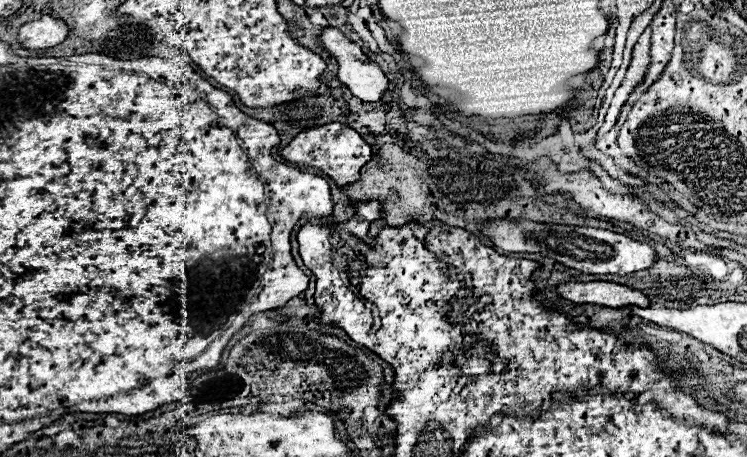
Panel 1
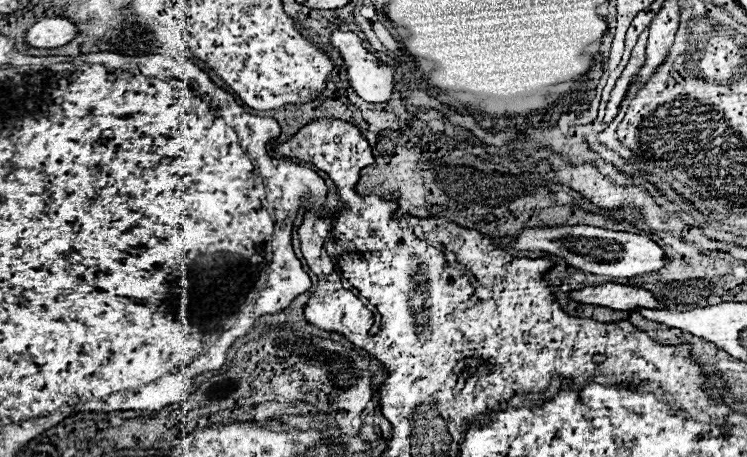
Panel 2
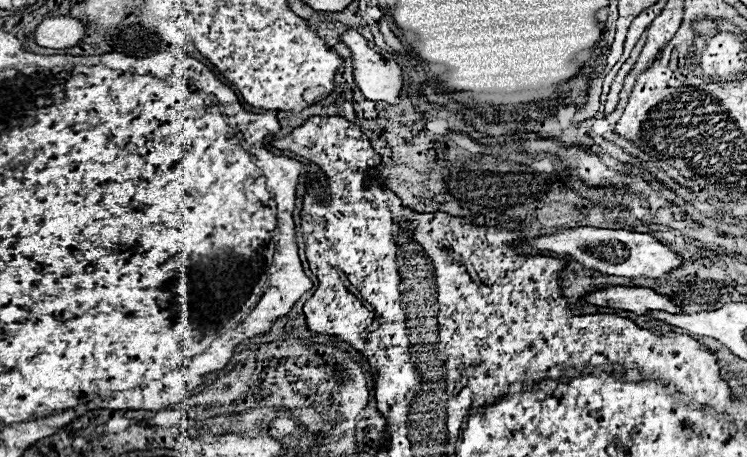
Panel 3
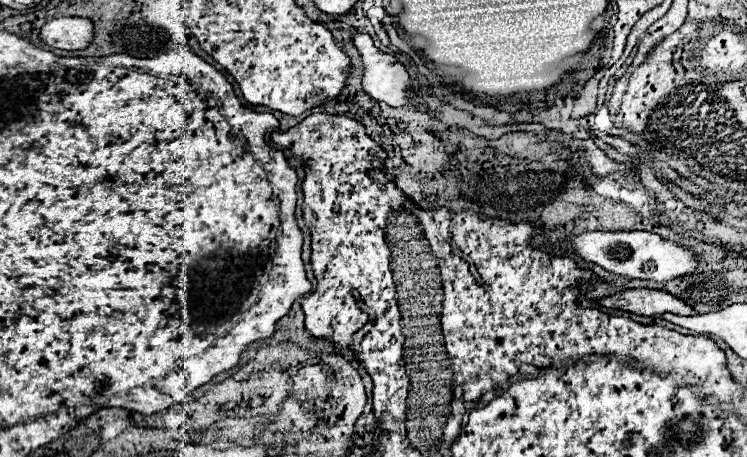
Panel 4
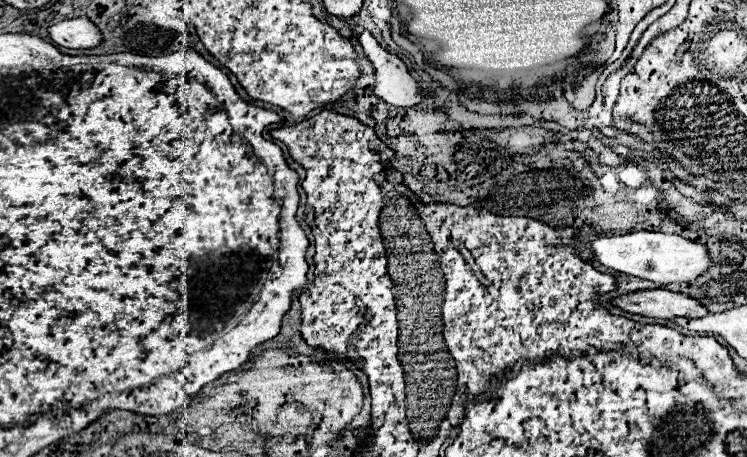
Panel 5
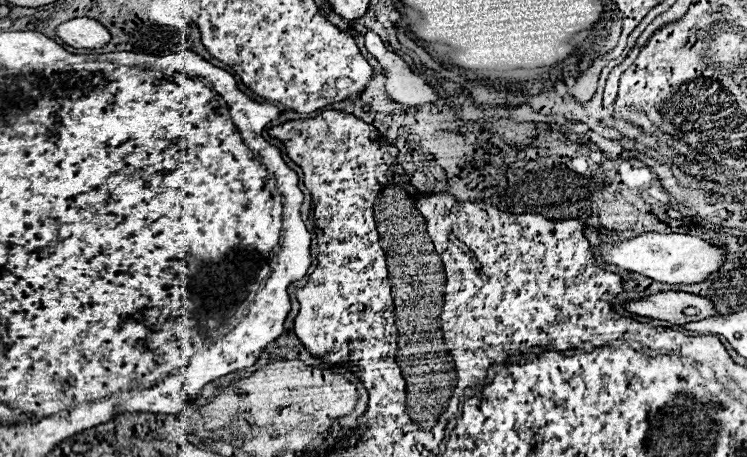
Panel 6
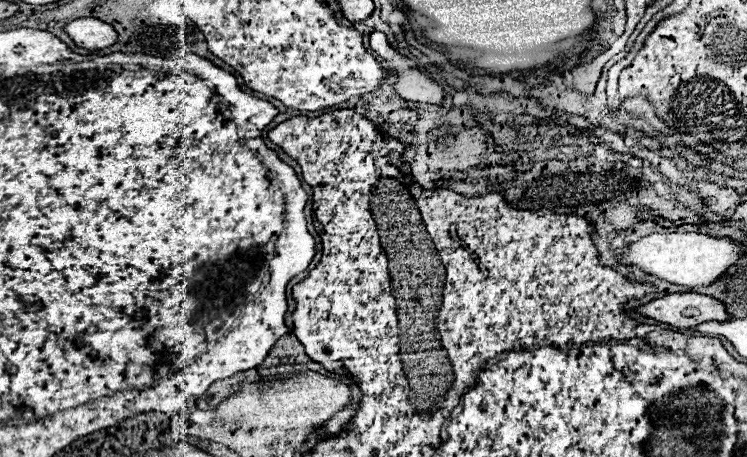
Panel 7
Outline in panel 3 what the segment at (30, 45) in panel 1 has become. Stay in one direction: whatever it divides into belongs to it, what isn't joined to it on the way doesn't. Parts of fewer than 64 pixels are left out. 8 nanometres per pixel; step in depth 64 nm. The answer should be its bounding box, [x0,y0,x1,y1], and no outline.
[34,16,86,48]

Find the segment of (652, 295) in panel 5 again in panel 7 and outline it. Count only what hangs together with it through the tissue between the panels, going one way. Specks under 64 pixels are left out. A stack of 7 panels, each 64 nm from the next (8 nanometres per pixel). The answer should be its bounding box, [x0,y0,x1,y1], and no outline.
[636,292,728,328]

